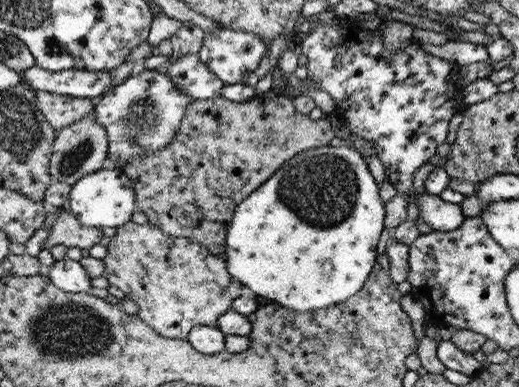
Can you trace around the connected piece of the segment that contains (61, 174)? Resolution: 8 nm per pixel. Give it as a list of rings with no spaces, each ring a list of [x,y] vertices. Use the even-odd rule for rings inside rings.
[[[93,111],[55,133],[49,159],[49,174],[52,181],[74,185],[86,174],[94,173],[104,165],[107,157],[106,130],[94,120]]]

